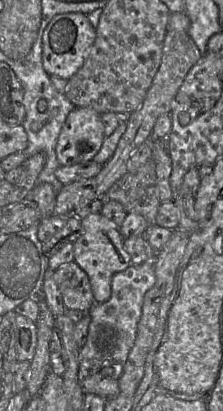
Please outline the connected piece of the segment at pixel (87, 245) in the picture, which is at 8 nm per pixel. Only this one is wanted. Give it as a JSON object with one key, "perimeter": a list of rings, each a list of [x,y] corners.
{"perimeter":[[[101,213],[90,214],[81,220],[80,236],[73,243],[73,261],[88,275],[96,303],[106,302],[110,298],[113,275],[131,265],[130,255],[125,250],[123,241],[119,228]]]}

